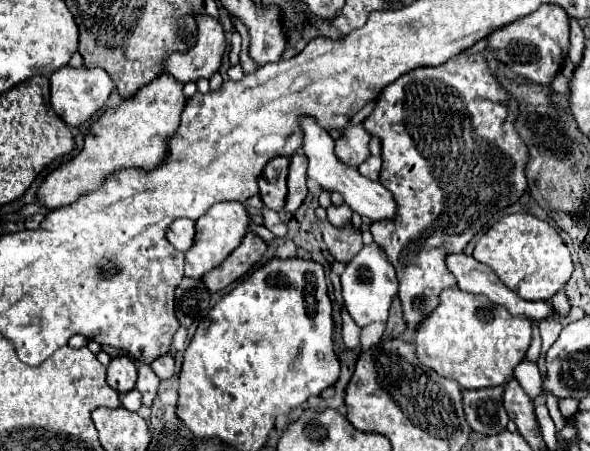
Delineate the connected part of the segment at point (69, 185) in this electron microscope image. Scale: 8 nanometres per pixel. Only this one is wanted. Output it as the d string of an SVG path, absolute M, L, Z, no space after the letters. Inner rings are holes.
M169 75L153 79L147 87L141 87L133 97L123 99L119 107L107 109L99 119L89 125L83 149L67 163L51 171L37 189L37 201L49 211L73 203L79 195L97 189L105 175L125 169L141 167L155 169L167 153L167 137L175 133L185 107L183 85Z

